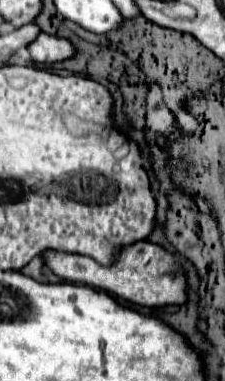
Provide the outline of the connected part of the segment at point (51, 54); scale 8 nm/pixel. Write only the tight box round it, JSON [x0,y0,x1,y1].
[29,33,77,63]

